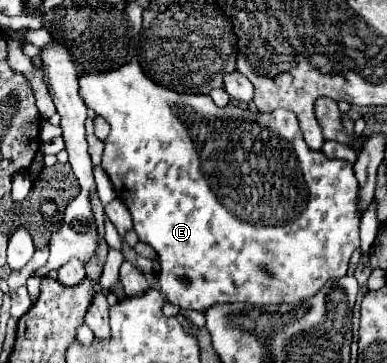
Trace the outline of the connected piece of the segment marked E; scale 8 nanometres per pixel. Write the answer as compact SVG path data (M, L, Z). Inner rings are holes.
M136 62L108 72L80 74L78 82L82 102L110 124L102 168L116 196L126 202L140 242L156 250L162 266L160 290L170 304L206 312L216 304L234 302L256 306L302 302L328 280L346 274L348 260L360 246L356 176L350 162L328 160L306 146L294 112L262 114L230 104L218 108L210 96L180 94L154 84ZM178 106L186 106L179 111L186 126L174 118Z

